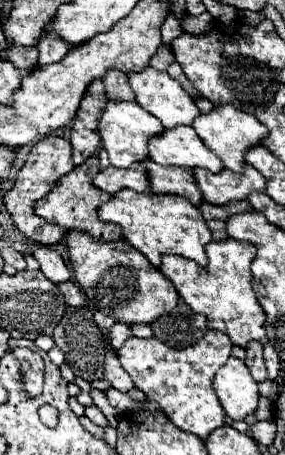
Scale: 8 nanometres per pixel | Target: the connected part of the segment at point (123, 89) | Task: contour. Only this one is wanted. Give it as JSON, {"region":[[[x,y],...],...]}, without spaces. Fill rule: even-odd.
{"region":[[[110,68],[106,72],[106,78],[102,80],[106,86],[106,96],[108,98],[126,98],[126,100],[134,100],[134,92],[130,90],[130,84],[126,82],[124,72]]]}

